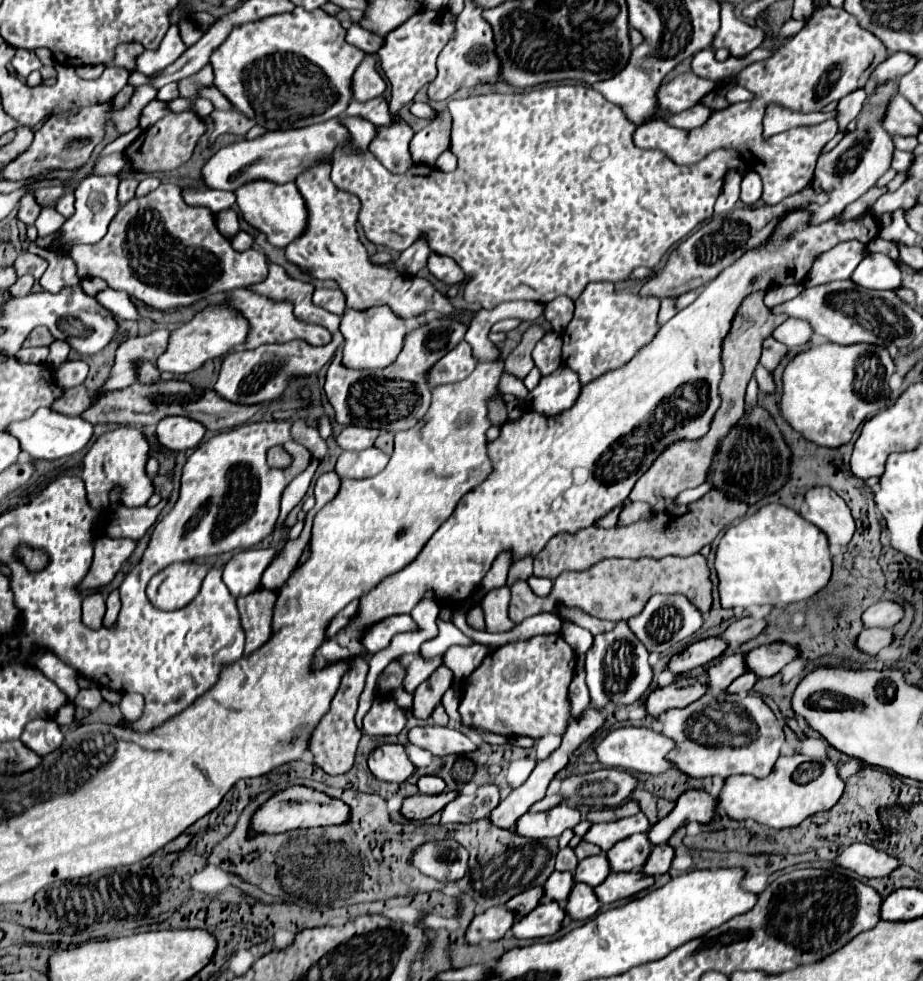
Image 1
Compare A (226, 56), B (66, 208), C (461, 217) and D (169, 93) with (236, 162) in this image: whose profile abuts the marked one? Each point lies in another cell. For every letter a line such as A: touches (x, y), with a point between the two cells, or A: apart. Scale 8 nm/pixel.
A: touches (305, 126)
B: apart
C: touches (345, 127)
D: apart

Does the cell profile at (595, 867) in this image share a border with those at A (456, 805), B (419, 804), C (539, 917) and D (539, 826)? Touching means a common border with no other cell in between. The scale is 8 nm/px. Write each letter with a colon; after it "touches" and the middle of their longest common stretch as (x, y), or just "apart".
A: apart
B: apart
C: apart
D: apart

